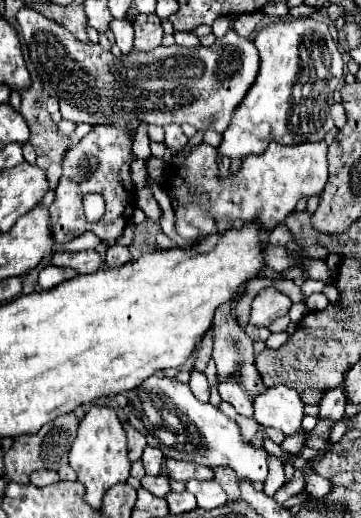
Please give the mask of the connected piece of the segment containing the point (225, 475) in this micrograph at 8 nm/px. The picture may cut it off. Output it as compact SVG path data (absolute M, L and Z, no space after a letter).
M215 467L213 471L215 471L215 481L225 489L229 501L239 499L239 489L237 489L239 477L237 477L237 473L233 473L233 469L225 469L225 467Z

